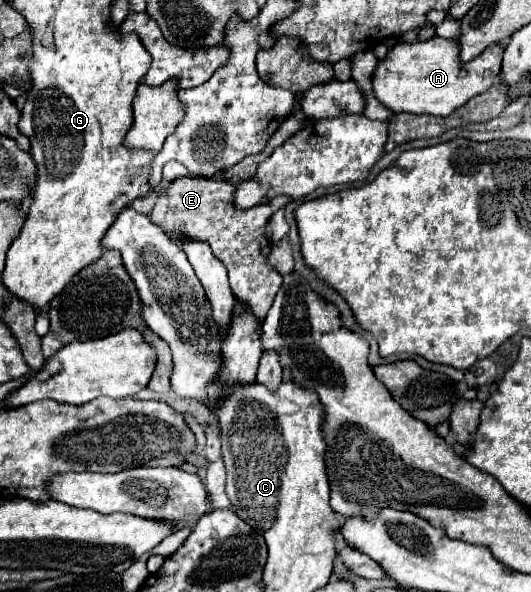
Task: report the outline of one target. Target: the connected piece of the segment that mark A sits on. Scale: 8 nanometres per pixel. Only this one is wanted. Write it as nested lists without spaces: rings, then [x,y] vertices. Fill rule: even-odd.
[[[433,36],[425,42],[401,42],[393,46],[383,60],[373,70],[373,94],[391,112],[411,112],[411,114],[431,114],[449,116],[463,100],[471,100],[479,92],[485,92],[495,82],[501,72],[503,46],[487,48],[471,64],[455,64],[455,40],[445,40]]]

